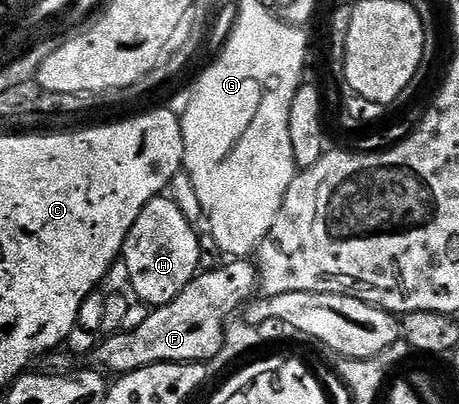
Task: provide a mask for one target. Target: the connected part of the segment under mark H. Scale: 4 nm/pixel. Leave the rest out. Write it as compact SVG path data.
M161 194L151 200L138 214L134 226L126 234L122 265L128 275L128 284L132 287L131 295L139 303L161 308L168 304L200 272L200 240L196 237L197 229L182 216L172 199Z

